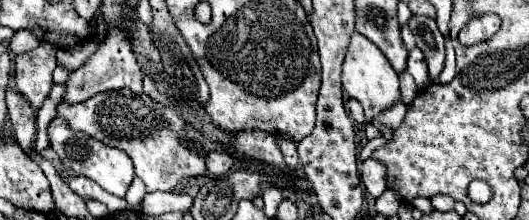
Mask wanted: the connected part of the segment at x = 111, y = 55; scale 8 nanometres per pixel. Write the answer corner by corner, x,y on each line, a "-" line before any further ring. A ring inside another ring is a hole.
118,26
110,28
106,32
106,38
98,44
98,50
74,72
70,72
66,84
66,92
62,100
66,104
78,104
84,102
86,98
92,98
98,92
106,90
120,90
120,88
130,88
134,94
142,94
142,70
136,62
136,56
132,52
132,44
126,38
126,32

